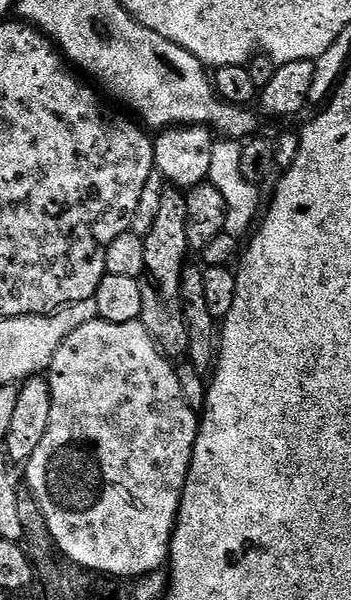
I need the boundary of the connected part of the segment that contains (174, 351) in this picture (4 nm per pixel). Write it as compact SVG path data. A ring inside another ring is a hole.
M164 187L161 191L161 207L146 230L145 243L146 276L139 282L141 287L141 315L145 331L157 343L159 350L169 359L187 357L189 339L185 327L185 311L181 303L181 275L188 264L187 244L187 199L186 194L174 187Z

